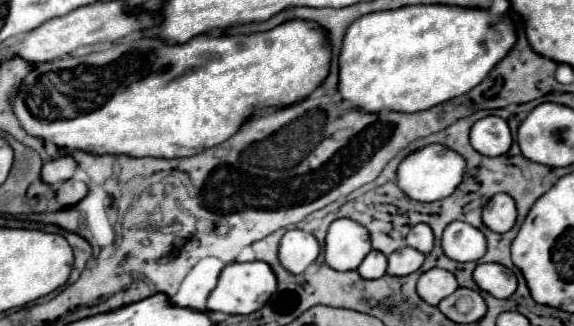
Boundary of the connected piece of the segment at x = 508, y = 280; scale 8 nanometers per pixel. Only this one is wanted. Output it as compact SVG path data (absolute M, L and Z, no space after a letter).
M478 264L474 270L474 280L494 298L510 298L518 286L514 272L502 264Z

